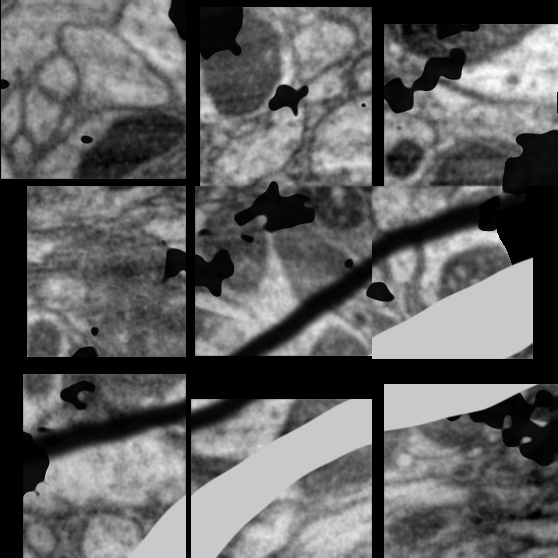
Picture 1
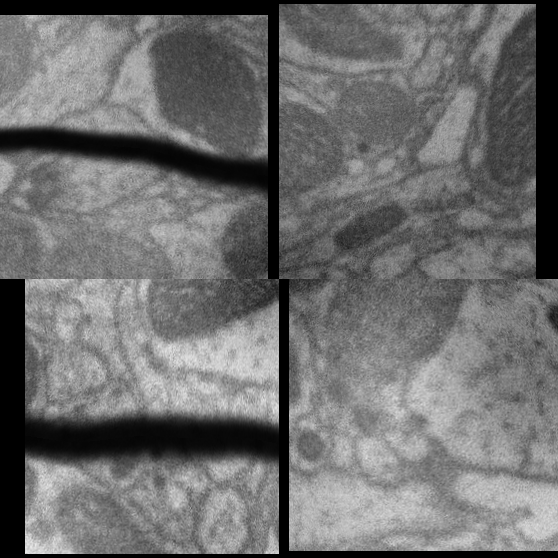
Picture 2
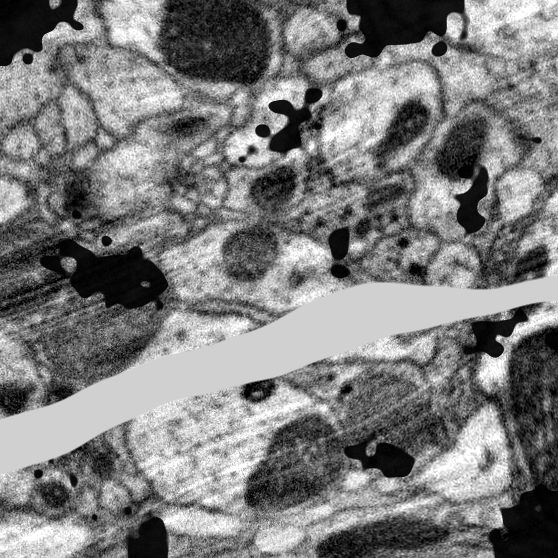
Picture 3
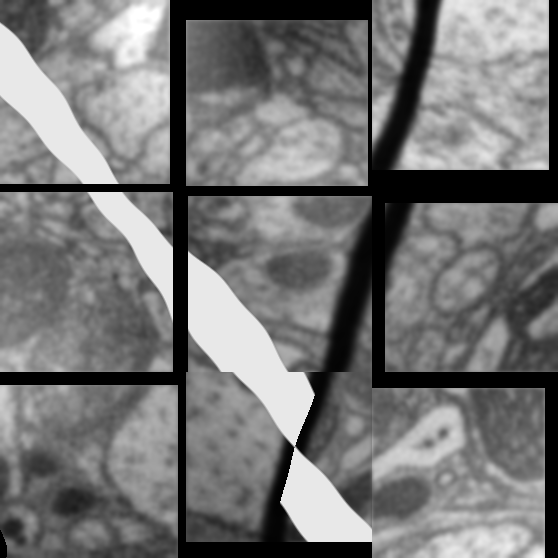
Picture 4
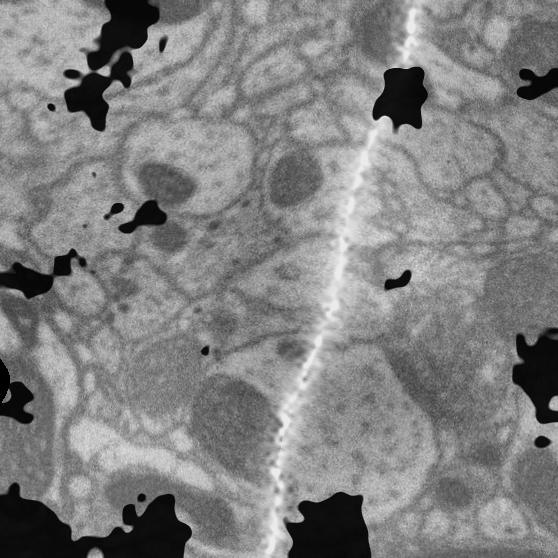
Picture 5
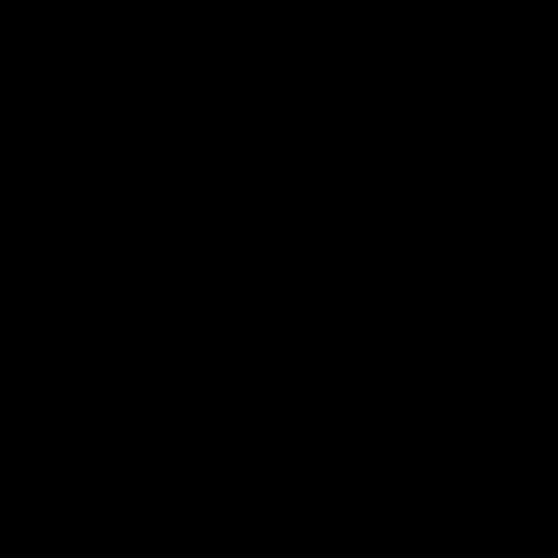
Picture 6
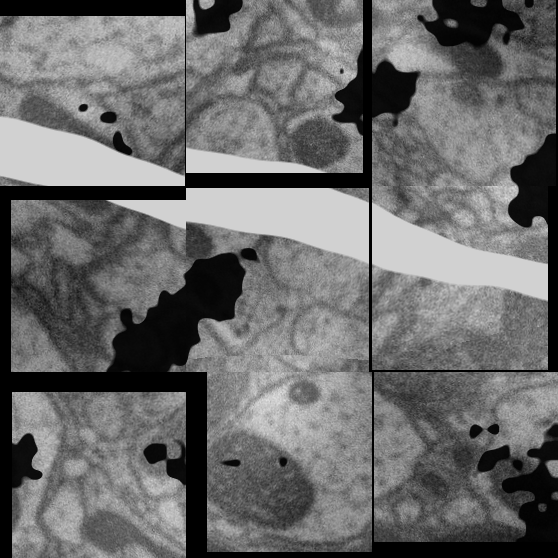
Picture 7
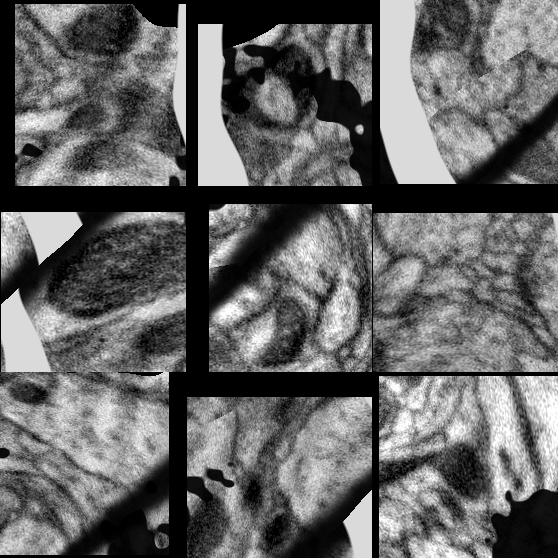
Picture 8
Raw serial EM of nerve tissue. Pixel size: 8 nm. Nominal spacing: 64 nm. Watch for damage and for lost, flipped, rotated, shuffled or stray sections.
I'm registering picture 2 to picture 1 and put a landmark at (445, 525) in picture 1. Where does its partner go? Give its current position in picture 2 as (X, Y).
(392, 223)

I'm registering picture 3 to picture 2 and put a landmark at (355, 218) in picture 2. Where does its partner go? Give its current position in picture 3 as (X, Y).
(349, 533)

